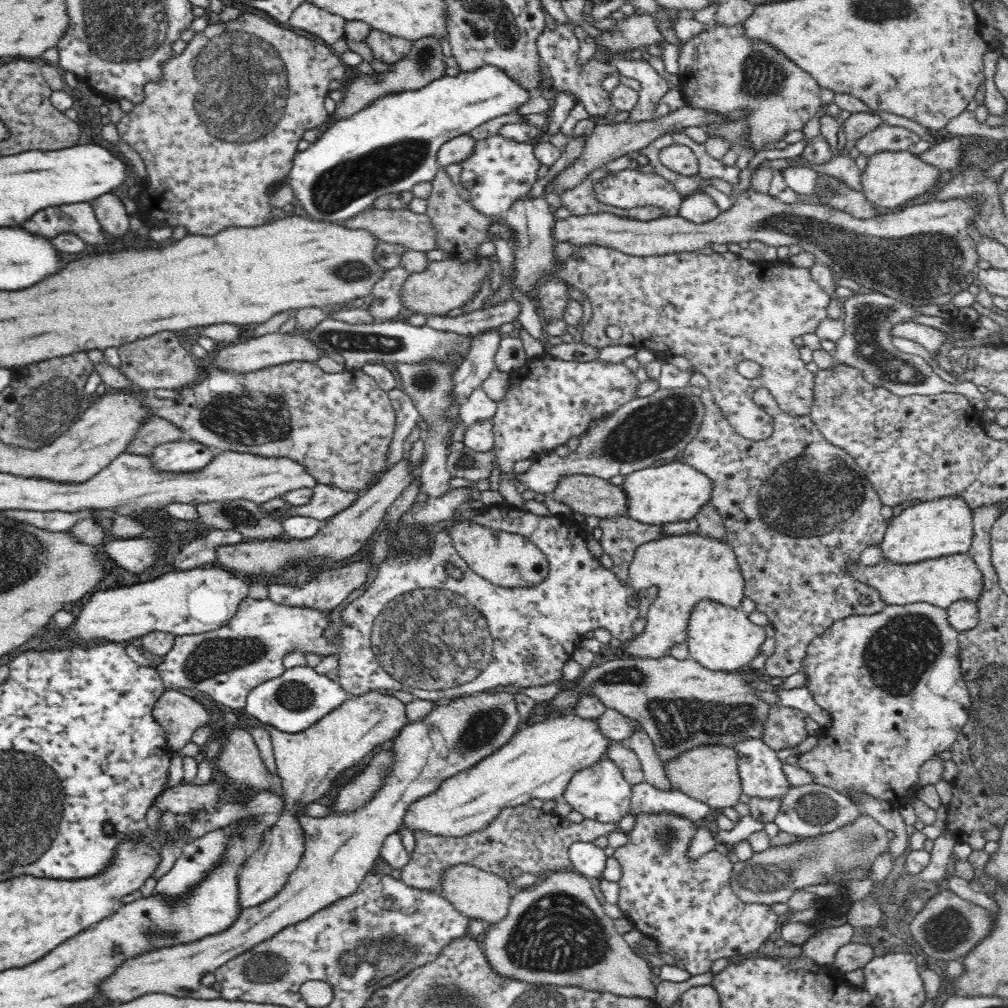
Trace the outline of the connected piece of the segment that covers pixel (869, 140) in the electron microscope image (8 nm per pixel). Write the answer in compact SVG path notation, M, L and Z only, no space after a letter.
M880 125L880 128L853 141L856 150L867 160L884 152L911 151L921 138L918 134L900 126Z

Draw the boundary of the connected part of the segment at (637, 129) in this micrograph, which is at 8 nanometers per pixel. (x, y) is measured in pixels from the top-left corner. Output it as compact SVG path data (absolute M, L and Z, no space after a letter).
M690 106L680 107L675 112L671 112L667 116L649 119L648 121L627 121L622 123L598 124L594 128L594 132L585 142L584 149L573 164L570 164L564 172L545 189L550 192L560 192L561 189L570 189L578 186L585 178L595 169L601 168L607 162L612 162L616 158L620 158L629 153L635 153L648 147L651 143L662 136L683 131L690 126L702 127L703 125L718 125L721 122L719 116L710 114L704 110L695 110Z

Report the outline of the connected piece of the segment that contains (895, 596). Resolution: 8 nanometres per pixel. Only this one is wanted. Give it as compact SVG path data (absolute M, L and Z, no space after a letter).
M969 553L953 554L911 565L898 565L884 559L876 566L852 565L851 575L856 577L856 581L878 590L888 605L912 606L926 603L947 611L954 602L978 604L984 594L982 572Z

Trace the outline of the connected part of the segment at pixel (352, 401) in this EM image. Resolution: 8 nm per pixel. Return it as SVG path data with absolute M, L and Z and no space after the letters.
M294 361L289 363L280 362L276 366L266 366L248 372L224 371L223 369L209 368L205 370L202 377L203 379L200 380L196 386L184 388L179 391L178 400L163 400L159 397L155 397L151 392L146 392L147 395L143 396L143 403L147 404L158 417L169 420L172 424L179 426L186 433L187 439L205 444L217 452L236 451L238 453L248 453L263 457L289 458L304 466L306 473L312 475L312 477L318 481L318 485L332 485L344 491L348 491L348 493L356 493L358 496L364 494L372 485L376 484L376 480L379 481L383 477L383 474L392 468L392 464L387 464L387 456L388 447L391 445L395 431L396 413L392 403L390 403L388 393L381 390L371 376L364 373L362 369L349 369L338 373L326 373L322 371L316 363Z

